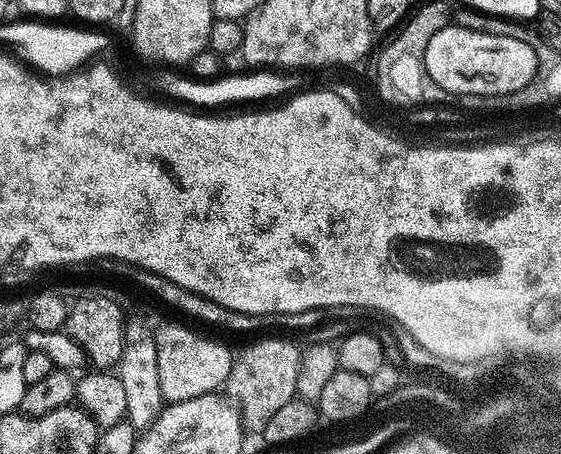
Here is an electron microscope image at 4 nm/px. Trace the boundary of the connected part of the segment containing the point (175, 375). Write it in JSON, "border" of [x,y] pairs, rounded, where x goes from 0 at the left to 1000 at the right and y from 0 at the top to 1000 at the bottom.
{"border":[[[294,711],[275,727],[275,751],[282,778],[283,857],[289,859],[296,890],[324,888],[348,874],[376,870],[392,863],[406,846],[419,782],[390,749],[371,747],[323,711]]]}

